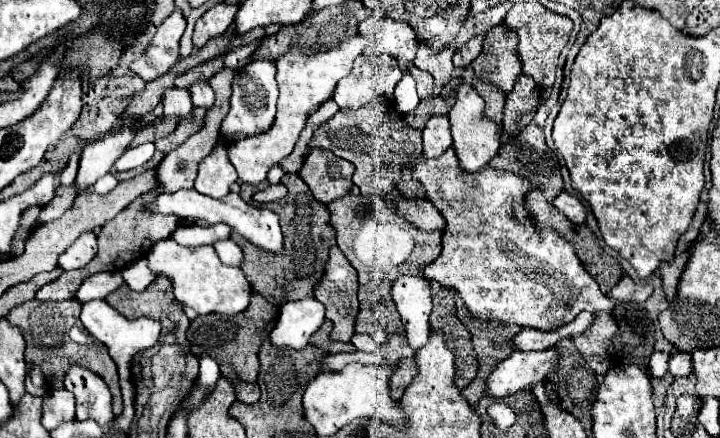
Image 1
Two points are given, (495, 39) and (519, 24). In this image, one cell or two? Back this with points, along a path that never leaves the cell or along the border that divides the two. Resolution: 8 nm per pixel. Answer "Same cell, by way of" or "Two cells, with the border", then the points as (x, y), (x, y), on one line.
Two cells, with the border (503, 25), (505, 33), (514, 33), (518, 37), (517, 53), (518, 58), (522, 63), (522, 73)

